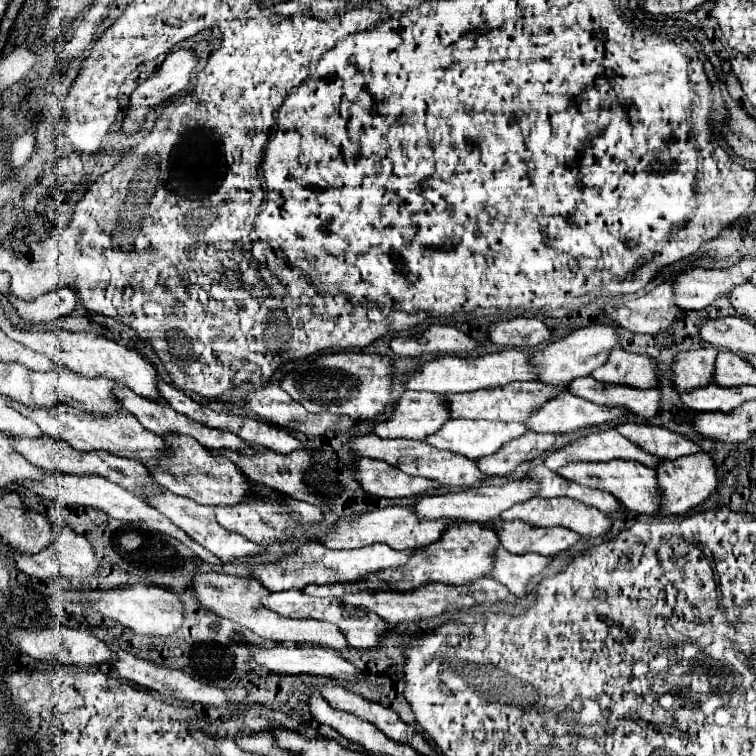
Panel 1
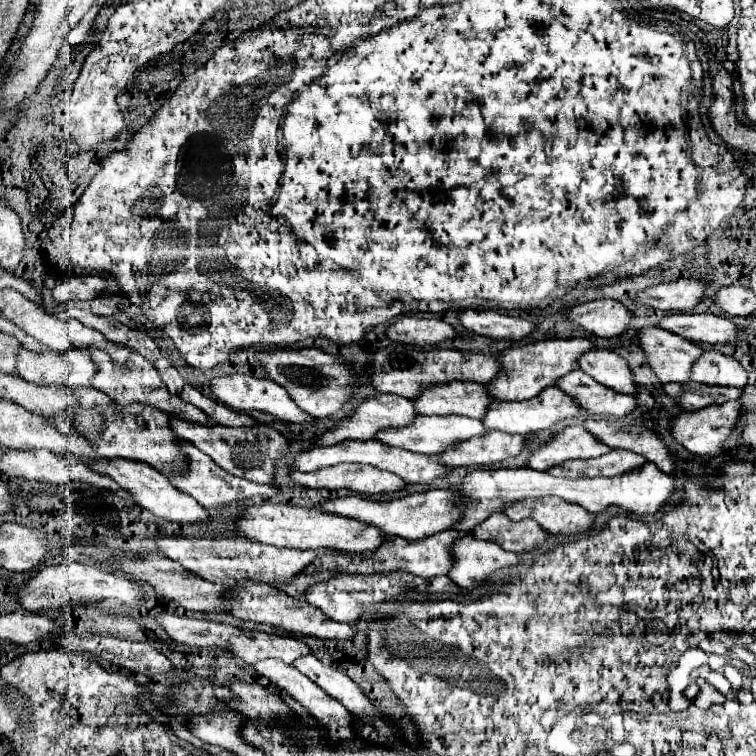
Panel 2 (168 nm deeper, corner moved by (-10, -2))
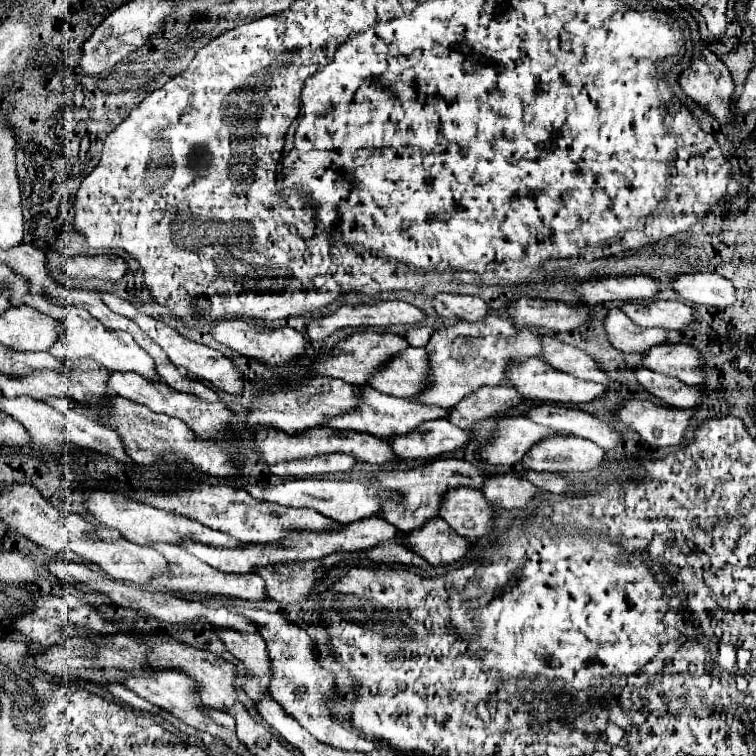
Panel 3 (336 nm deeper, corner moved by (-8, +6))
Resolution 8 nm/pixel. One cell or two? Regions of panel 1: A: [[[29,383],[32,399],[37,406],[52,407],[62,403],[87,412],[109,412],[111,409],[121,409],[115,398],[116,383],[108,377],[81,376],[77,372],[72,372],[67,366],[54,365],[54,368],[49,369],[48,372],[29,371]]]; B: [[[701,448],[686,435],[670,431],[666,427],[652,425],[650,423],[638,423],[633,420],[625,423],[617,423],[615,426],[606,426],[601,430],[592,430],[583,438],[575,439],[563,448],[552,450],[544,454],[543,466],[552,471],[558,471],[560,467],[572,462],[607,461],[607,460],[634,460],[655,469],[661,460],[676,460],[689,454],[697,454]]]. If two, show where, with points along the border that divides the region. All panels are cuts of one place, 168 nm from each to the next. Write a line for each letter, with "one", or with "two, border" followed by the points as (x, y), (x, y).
A: one
B: two, border (614, 426), (625, 438), (660, 460)

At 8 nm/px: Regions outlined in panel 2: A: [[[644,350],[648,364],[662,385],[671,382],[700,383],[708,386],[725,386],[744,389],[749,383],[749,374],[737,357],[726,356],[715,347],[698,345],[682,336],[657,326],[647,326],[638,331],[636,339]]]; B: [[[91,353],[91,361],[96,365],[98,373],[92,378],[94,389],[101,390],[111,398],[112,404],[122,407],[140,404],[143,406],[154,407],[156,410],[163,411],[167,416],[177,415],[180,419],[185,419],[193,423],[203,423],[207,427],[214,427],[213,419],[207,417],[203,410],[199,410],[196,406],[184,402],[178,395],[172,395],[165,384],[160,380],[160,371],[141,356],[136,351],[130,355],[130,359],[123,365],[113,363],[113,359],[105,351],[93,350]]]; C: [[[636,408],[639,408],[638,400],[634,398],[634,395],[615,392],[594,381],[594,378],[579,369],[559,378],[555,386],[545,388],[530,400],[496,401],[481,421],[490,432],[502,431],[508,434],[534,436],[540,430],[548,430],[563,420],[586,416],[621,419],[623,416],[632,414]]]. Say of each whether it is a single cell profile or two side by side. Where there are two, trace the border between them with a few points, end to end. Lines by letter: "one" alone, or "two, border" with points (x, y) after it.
A: two, border (706, 347), (690, 369), (691, 380)
B: one
C: two, border (555, 386), (557, 385), (570, 395), (586, 410), (588, 415)

